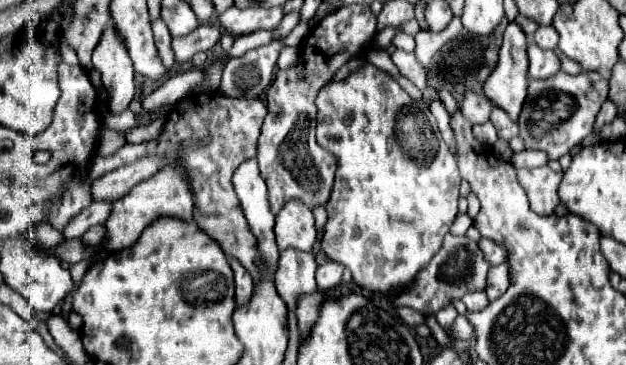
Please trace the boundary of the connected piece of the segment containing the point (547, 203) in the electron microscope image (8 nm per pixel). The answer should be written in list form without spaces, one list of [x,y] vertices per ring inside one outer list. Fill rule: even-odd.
[[[539,167],[539,169],[517,169],[517,179],[525,189],[531,209],[539,215],[551,215],[559,203],[557,185],[561,181],[561,173]]]

